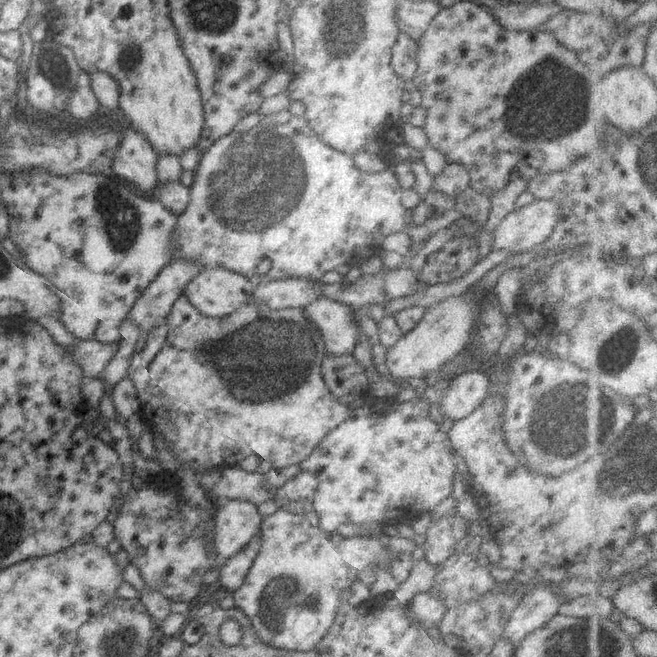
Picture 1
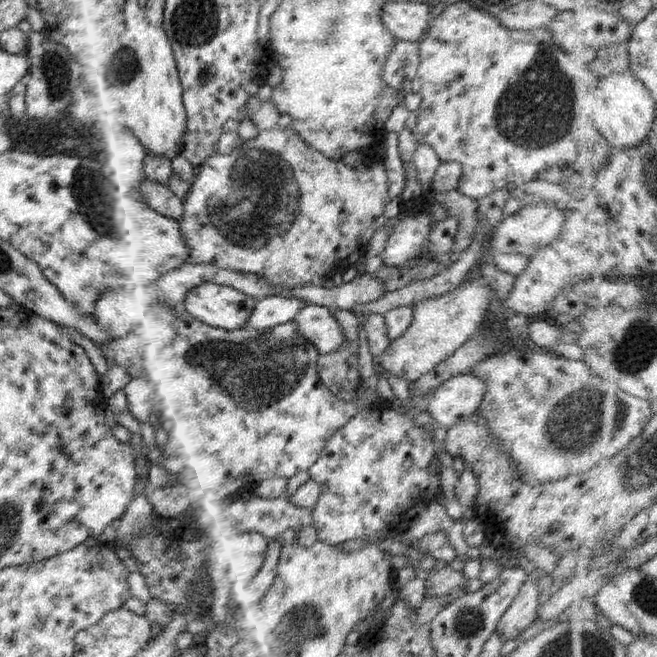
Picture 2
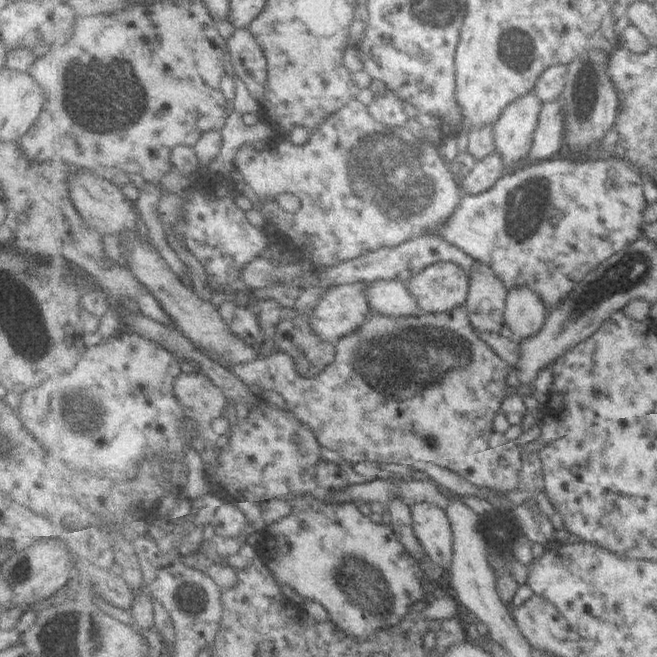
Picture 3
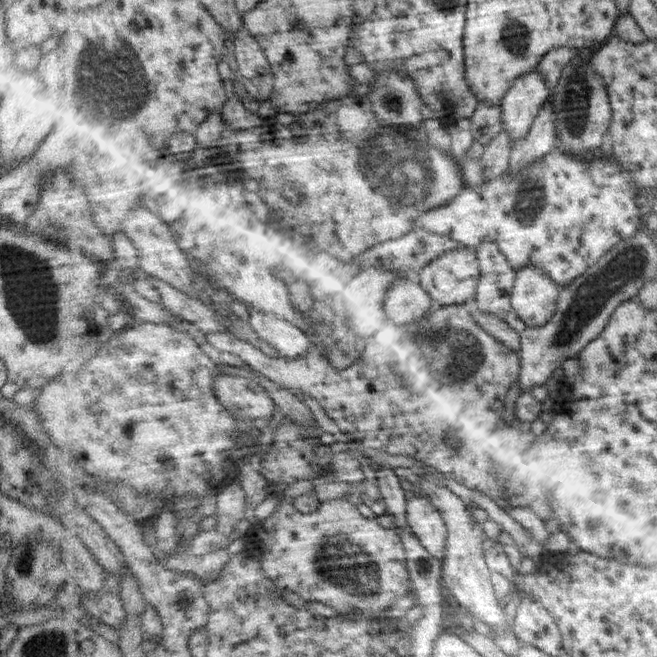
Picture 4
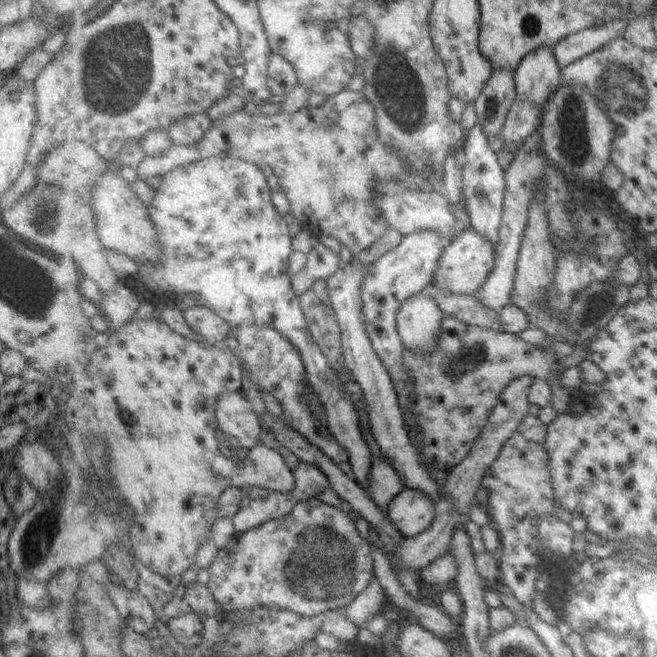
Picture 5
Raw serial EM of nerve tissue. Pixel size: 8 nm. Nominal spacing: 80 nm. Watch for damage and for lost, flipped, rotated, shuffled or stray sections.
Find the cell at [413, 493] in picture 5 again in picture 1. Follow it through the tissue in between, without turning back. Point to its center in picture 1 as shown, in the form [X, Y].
[235, 522]

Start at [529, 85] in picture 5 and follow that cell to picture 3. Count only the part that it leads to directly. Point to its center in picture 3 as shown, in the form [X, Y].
[515, 131]

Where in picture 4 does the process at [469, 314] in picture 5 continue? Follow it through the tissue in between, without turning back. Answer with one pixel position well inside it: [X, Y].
[496, 326]

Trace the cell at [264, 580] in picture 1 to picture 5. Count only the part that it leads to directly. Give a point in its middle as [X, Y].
[311, 559]

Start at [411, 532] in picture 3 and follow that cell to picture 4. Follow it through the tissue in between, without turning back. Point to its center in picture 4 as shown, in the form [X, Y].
[391, 491]

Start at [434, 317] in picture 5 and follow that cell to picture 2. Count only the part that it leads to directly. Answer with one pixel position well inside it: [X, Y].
[273, 311]

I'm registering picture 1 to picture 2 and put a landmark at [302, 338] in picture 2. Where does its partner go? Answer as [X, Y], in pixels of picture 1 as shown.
[301, 329]

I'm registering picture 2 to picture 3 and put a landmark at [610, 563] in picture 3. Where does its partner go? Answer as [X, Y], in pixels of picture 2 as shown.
[50, 565]

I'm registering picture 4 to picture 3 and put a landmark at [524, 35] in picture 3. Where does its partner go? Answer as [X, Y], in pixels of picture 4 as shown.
[525, 24]

